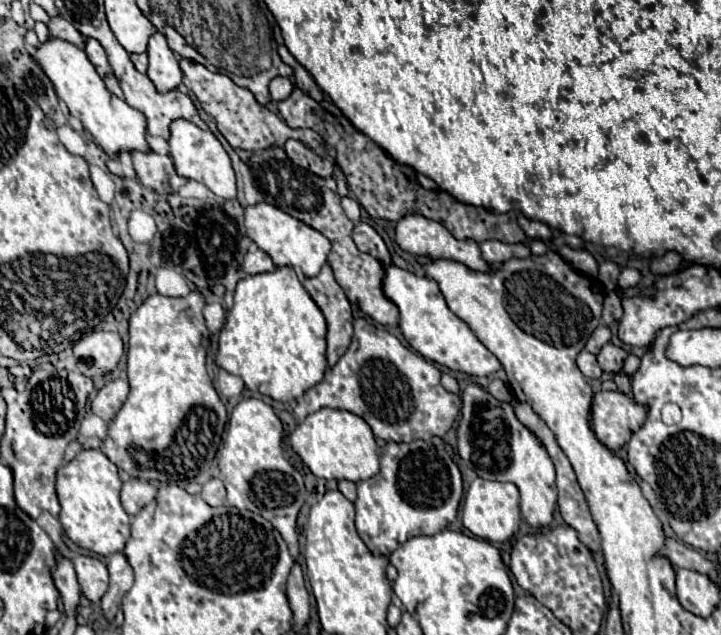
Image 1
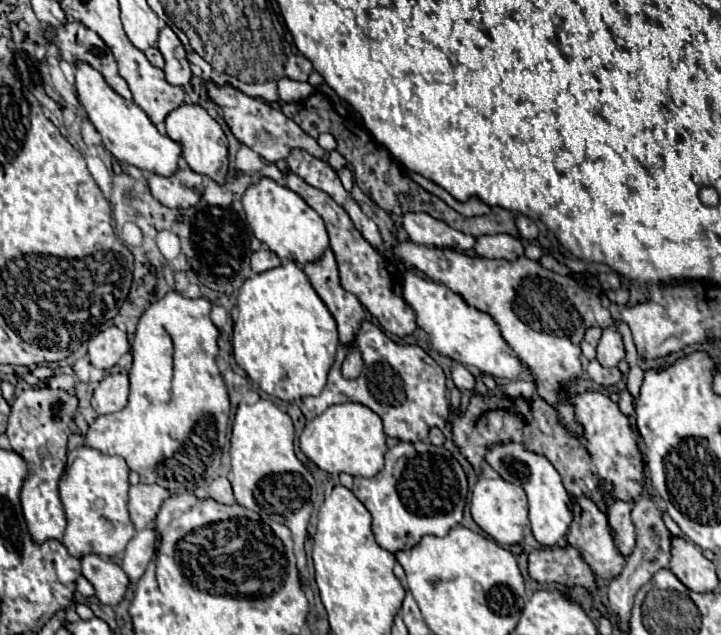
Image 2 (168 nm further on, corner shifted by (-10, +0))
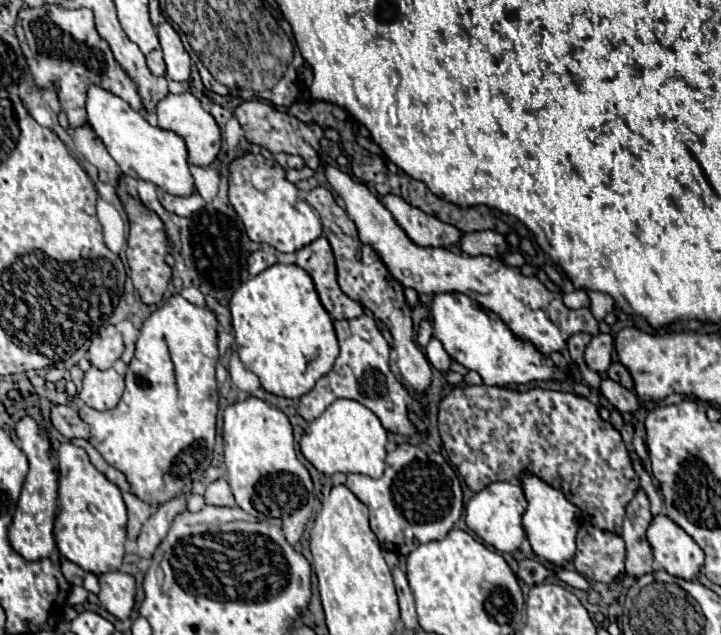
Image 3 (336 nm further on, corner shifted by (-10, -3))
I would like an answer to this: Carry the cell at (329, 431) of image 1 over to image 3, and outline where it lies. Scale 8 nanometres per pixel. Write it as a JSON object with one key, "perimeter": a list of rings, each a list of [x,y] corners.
{"perimeter":[[[356,400],[332,402],[318,420],[312,420],[300,440],[300,452],[322,474],[358,472],[366,476],[382,476],[386,458],[386,430],[378,416]]]}

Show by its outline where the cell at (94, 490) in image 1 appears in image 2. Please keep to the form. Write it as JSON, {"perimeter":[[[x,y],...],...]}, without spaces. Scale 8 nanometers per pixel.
{"perimeter":[[[78,447],[68,453],[68,465],[65,466],[64,472],[59,480],[59,495],[66,511],[66,531],[62,537],[62,543],[74,557],[96,553],[104,557],[114,557],[126,549],[126,543],[134,537],[134,525],[128,515],[128,465],[122,457],[110,457],[100,453],[98,449],[92,447]]]}

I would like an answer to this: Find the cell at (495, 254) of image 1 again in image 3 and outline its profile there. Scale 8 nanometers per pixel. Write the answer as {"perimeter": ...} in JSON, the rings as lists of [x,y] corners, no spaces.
{"perimeter":[[[494,230],[466,232],[466,234],[462,234],[458,246],[462,248],[462,252],[466,252],[470,256],[486,254],[486,256],[496,258],[496,256],[508,252],[508,244],[506,244],[504,236],[498,234],[498,232],[494,232]]]}

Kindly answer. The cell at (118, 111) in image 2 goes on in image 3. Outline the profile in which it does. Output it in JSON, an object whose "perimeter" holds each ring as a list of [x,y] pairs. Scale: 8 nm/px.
{"perimeter":[[[98,86],[88,88],[86,112],[90,126],[126,176],[148,180],[174,196],[190,196],[194,192],[194,178],[188,168],[186,144],[176,132],[150,126],[146,118],[140,112],[132,110],[122,98]]]}

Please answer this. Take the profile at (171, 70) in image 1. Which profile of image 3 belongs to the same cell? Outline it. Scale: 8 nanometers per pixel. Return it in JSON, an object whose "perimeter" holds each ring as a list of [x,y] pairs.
{"perimeter":[[[162,22],[158,26],[158,38],[160,38],[160,46],[164,50],[164,60],[168,66],[166,76],[176,82],[186,82],[190,78],[192,60],[182,44],[178,32],[172,28],[170,22]]]}

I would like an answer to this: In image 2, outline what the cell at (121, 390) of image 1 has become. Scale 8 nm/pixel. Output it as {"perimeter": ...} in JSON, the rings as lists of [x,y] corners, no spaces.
{"perimeter":[[[122,373],[110,375],[102,379],[100,387],[94,391],[92,407],[98,415],[120,411],[128,405],[128,393],[130,393],[128,375],[122,375]]]}

